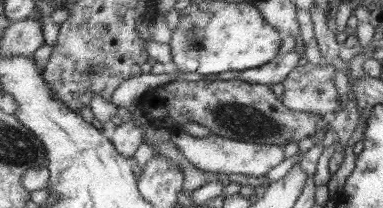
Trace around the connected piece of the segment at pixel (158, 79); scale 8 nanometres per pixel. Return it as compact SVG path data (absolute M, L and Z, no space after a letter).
M168 67L162 74L148 73L129 78L121 82L110 101L122 110L130 112L140 105L142 96L149 89L173 82L176 74L182 74L182 71L178 68Z

